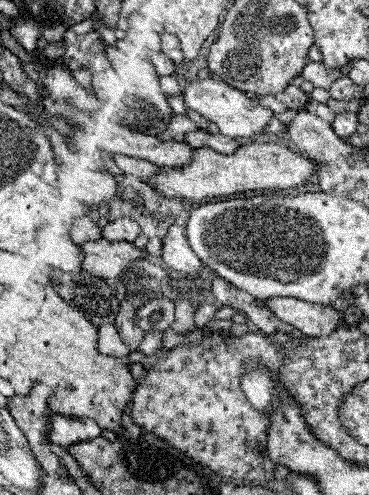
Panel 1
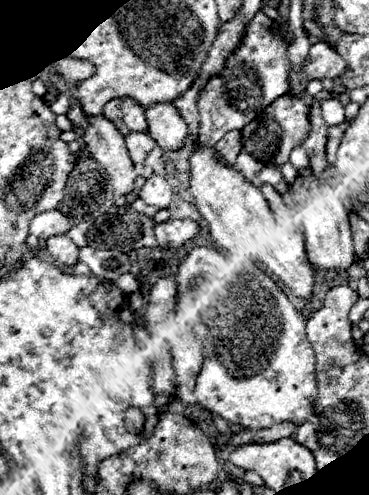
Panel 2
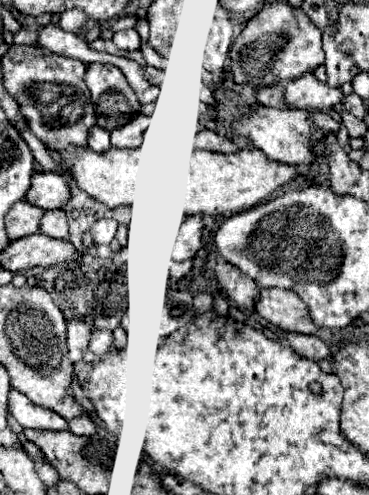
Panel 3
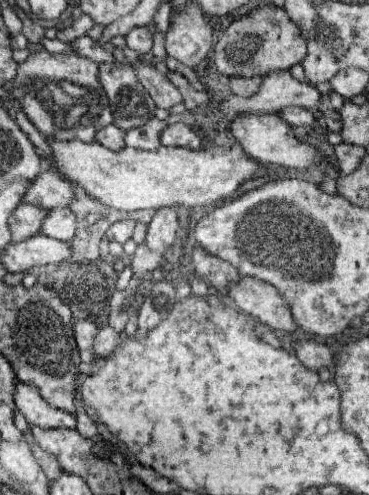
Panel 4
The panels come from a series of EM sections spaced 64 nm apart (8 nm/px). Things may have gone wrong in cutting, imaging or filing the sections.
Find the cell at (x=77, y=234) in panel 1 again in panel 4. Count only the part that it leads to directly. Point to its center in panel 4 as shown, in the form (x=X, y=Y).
(x=61, y=224)

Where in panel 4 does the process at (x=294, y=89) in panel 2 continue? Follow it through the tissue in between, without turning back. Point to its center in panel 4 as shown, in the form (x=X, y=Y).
(x=83, y=25)

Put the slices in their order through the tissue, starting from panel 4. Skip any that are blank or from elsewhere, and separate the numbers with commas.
4, 3, 2, 1

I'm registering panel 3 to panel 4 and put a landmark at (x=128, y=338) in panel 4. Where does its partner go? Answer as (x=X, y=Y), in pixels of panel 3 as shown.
(x=115, y=336)

